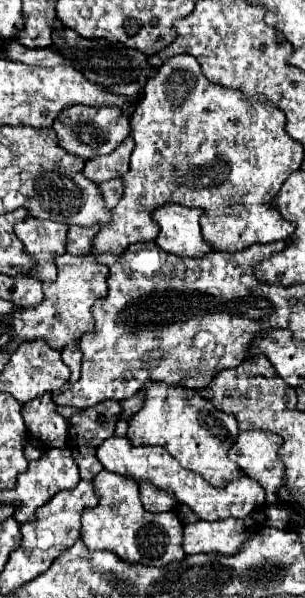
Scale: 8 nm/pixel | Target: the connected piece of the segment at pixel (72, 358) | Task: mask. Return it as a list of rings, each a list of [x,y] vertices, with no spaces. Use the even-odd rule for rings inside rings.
[[[75,343],[75,347],[67,347],[67,351],[63,351],[61,355],[63,355],[63,363],[71,369],[71,377],[69,377],[69,381],[61,389],[55,389],[55,391],[67,391],[67,387],[71,383],[75,383],[75,379],[79,379],[79,371],[81,371],[79,363],[81,363],[83,353],[79,351],[79,343]]]

